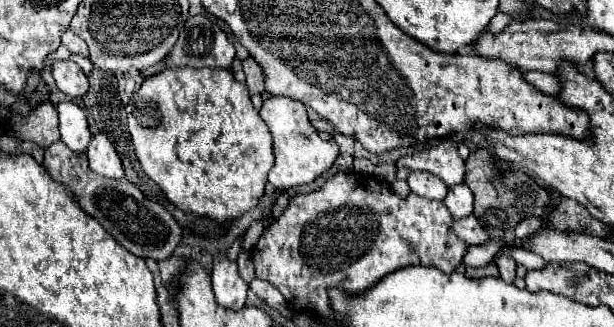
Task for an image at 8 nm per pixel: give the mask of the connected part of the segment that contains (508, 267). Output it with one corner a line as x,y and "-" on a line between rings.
498,257
496,265
498,265
498,271
500,271
500,279
504,279
506,283
514,283
514,279
516,279
516,263
514,263
514,259

